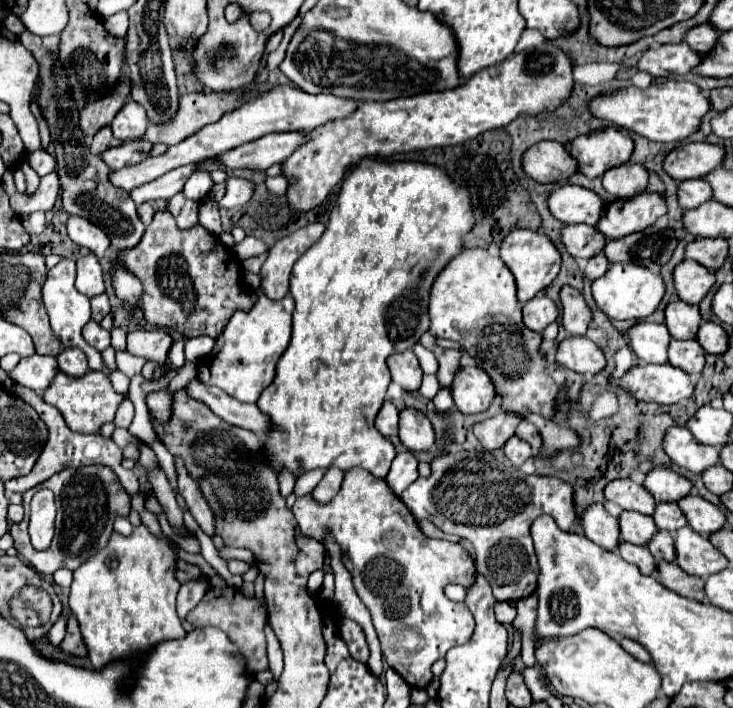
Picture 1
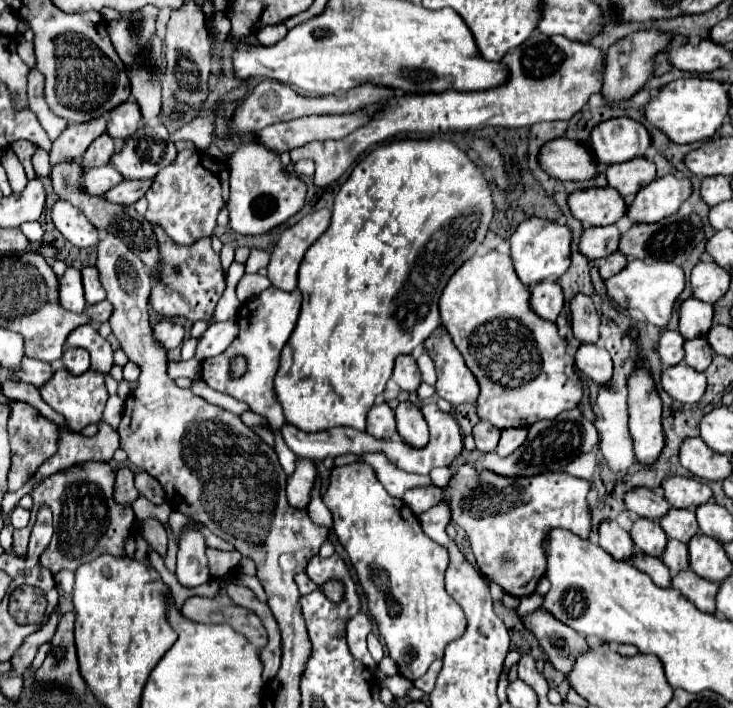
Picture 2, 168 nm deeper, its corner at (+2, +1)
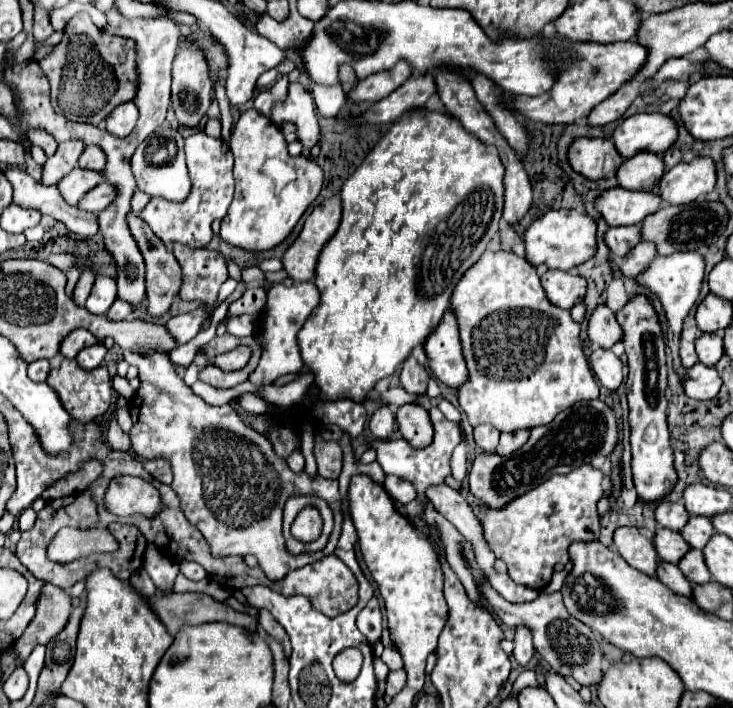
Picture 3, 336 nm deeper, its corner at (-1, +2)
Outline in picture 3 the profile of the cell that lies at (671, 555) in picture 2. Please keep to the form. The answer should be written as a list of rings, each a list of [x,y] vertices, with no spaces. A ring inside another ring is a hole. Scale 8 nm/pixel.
[[[688,550],[688,554],[684,554],[684,558],[680,558],[678,568],[682,570],[682,574],[688,578],[688,582],[692,584],[704,584],[710,580],[710,572],[704,564],[704,556],[702,550]]]

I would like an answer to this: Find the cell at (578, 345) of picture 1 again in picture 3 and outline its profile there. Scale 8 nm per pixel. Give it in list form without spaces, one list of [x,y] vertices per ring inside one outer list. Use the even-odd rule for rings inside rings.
[[[596,348],[590,356],[590,366],[604,388],[616,390],[622,384],[622,362],[610,350]]]

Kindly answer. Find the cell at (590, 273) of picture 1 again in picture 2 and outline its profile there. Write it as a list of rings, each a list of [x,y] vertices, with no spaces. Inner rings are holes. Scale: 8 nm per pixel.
[[[613,253],[613,255],[609,255],[607,259],[599,259],[597,261],[597,265],[599,265],[599,271],[601,271],[601,277],[603,279],[609,279],[609,277],[613,277],[613,275],[617,275],[619,271],[623,271],[625,267],[627,267],[627,257],[623,255],[623,253]]]

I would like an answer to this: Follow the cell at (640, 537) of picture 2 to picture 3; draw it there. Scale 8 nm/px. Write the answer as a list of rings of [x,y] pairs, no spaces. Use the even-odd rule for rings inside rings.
[[[658,526],[654,534],[654,548],[662,560],[676,564],[688,552],[690,546],[684,542],[684,538],[680,538],[678,532],[664,530],[662,526]]]

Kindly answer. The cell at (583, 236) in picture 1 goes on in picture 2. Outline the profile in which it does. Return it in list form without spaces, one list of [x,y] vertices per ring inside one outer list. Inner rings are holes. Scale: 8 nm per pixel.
[[[615,225],[589,227],[589,229],[585,229],[579,247],[581,247],[581,253],[587,255],[589,259],[601,259],[601,257],[609,257],[611,253],[617,251],[619,237],[621,237],[621,233]]]

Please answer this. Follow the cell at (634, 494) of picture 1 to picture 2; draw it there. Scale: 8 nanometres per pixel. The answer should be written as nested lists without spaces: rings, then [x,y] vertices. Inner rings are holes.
[[[635,489],[625,495],[625,505],[631,513],[647,519],[661,519],[671,509],[667,499],[661,493],[649,491],[649,489]]]

